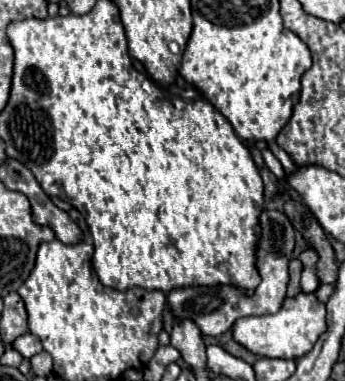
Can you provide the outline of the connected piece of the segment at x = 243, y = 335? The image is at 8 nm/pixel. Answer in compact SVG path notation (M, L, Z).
M299 293L297 297L285 299L281 311L275 315L239 319L233 327L233 339L247 347L251 353L257 353L261 357L299 361L311 351L311 347L325 333L325 329L325 305L319 303L313 293Z

